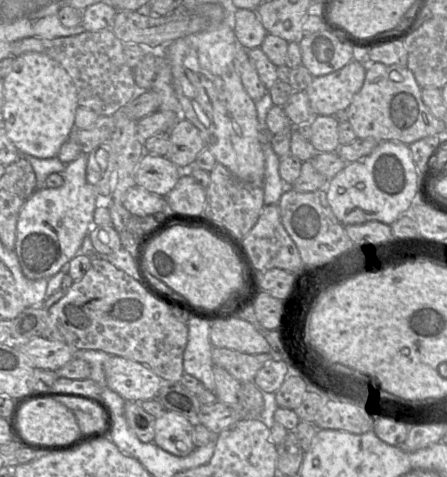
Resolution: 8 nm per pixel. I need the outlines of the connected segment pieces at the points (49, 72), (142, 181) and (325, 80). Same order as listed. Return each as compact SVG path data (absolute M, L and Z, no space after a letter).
M27 52L15 57L10 73L3 78L3 85L2 127L21 157L57 157L61 145L75 129L75 114L79 107L77 90L71 76L51 57Z
M144 154L136 172L136 186L165 197L177 184L182 170L168 158Z
M352 60L338 71L314 77L306 88L315 116L343 114L364 84L366 69Z

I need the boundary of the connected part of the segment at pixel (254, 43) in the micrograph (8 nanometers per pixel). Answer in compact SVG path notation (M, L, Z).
M233 10L233 31L239 45L249 49L260 47L267 31L255 10Z

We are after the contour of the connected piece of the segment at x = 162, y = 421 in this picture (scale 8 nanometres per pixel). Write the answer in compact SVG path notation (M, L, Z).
M166 412L156 418L153 443L161 449L177 456L187 456L194 451L194 425L184 416Z

